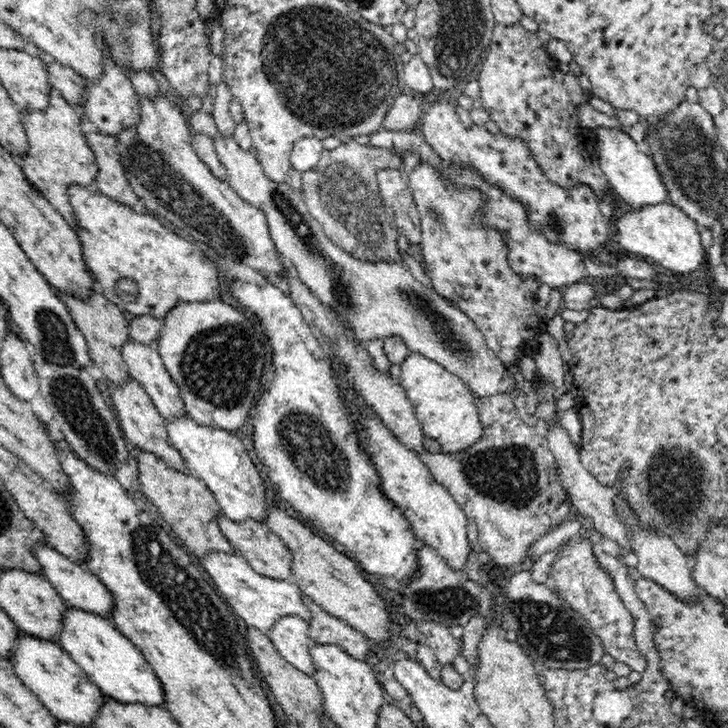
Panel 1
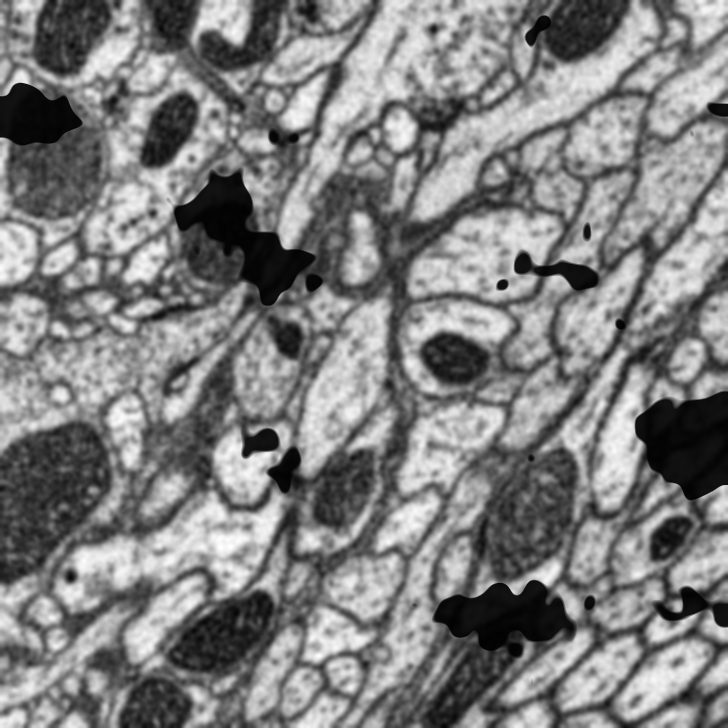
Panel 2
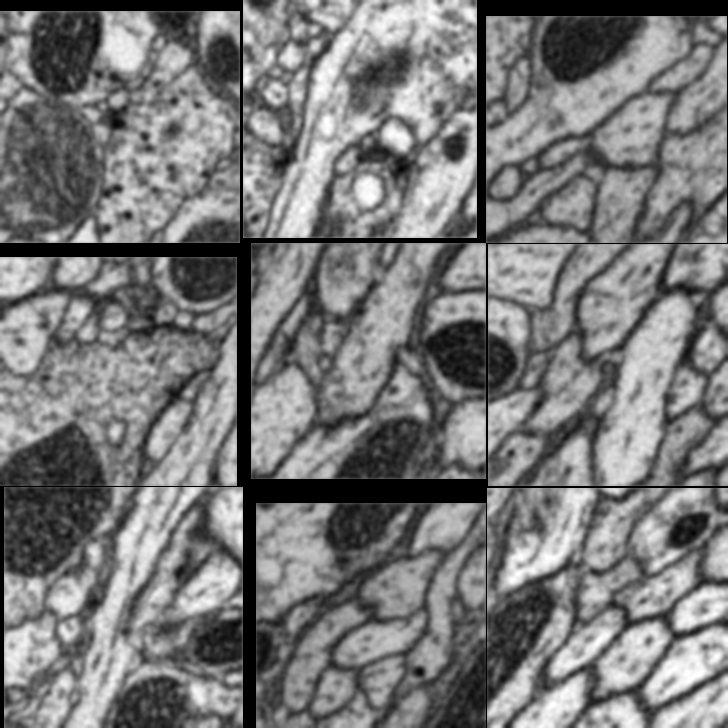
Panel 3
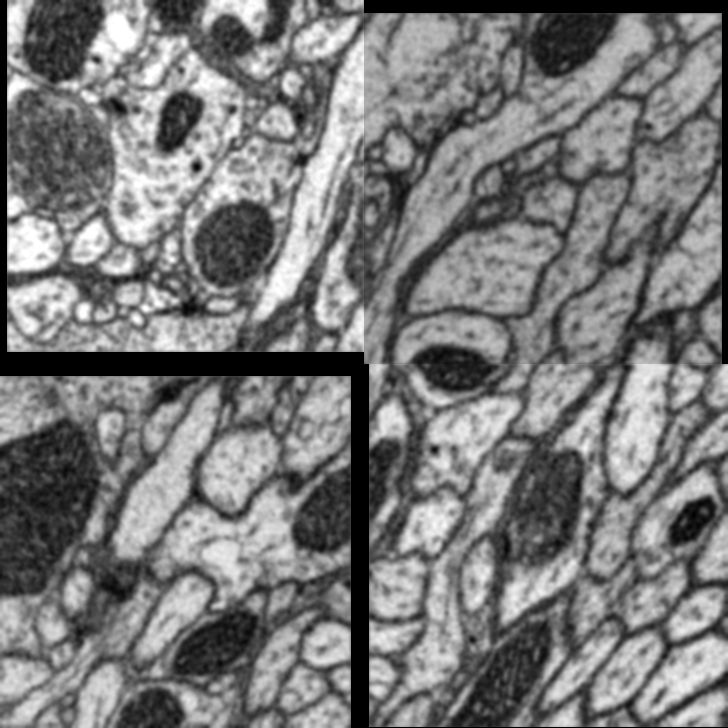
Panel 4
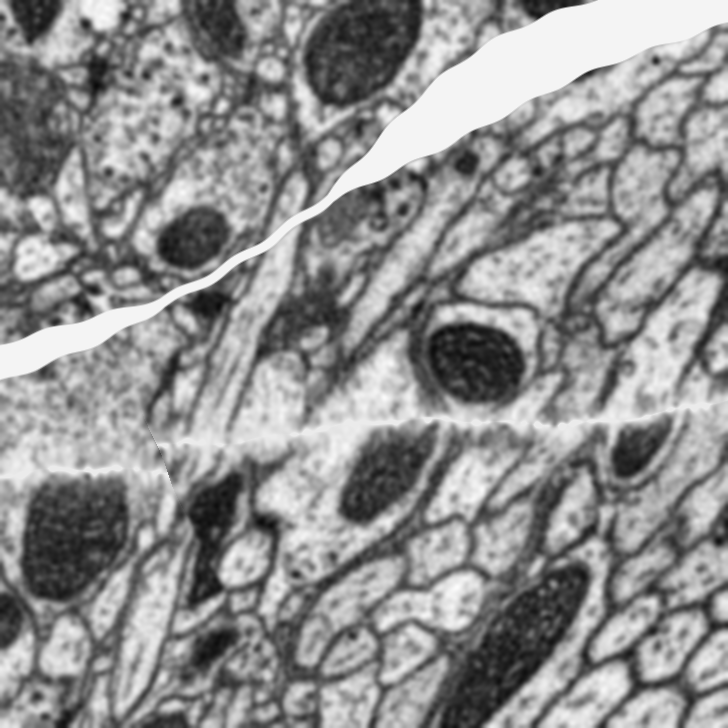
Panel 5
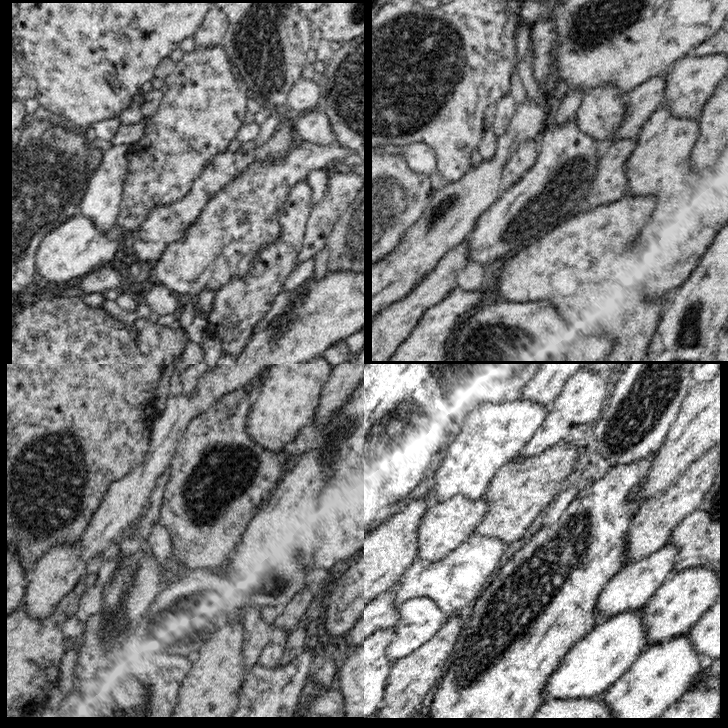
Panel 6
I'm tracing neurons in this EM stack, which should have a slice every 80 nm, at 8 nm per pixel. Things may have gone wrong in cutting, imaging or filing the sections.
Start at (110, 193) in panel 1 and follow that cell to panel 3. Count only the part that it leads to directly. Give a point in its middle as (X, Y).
(575, 206)

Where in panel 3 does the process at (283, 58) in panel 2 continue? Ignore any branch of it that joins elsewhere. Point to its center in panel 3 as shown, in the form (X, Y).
(291, 57)

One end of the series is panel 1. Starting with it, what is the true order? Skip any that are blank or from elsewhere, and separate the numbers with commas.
1, 6, 5, 3, 4, 2

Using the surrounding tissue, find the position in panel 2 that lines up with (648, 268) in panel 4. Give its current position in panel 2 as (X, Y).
(658, 254)

